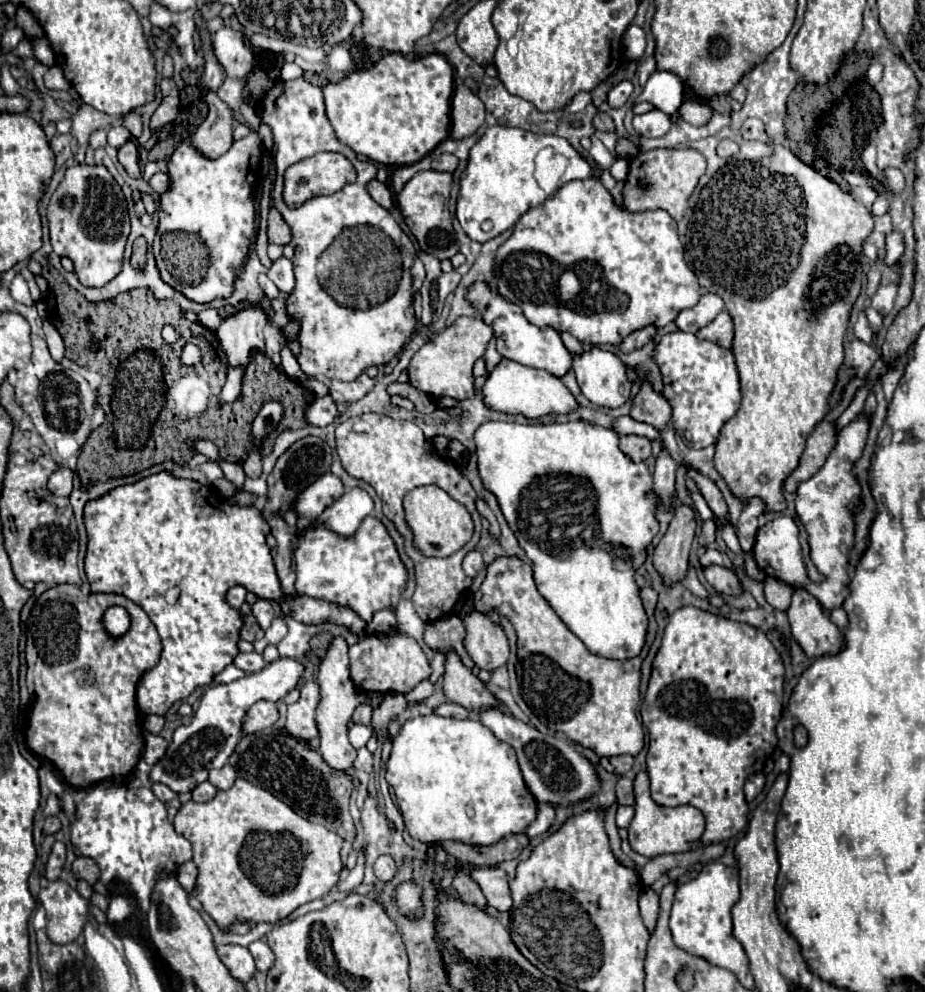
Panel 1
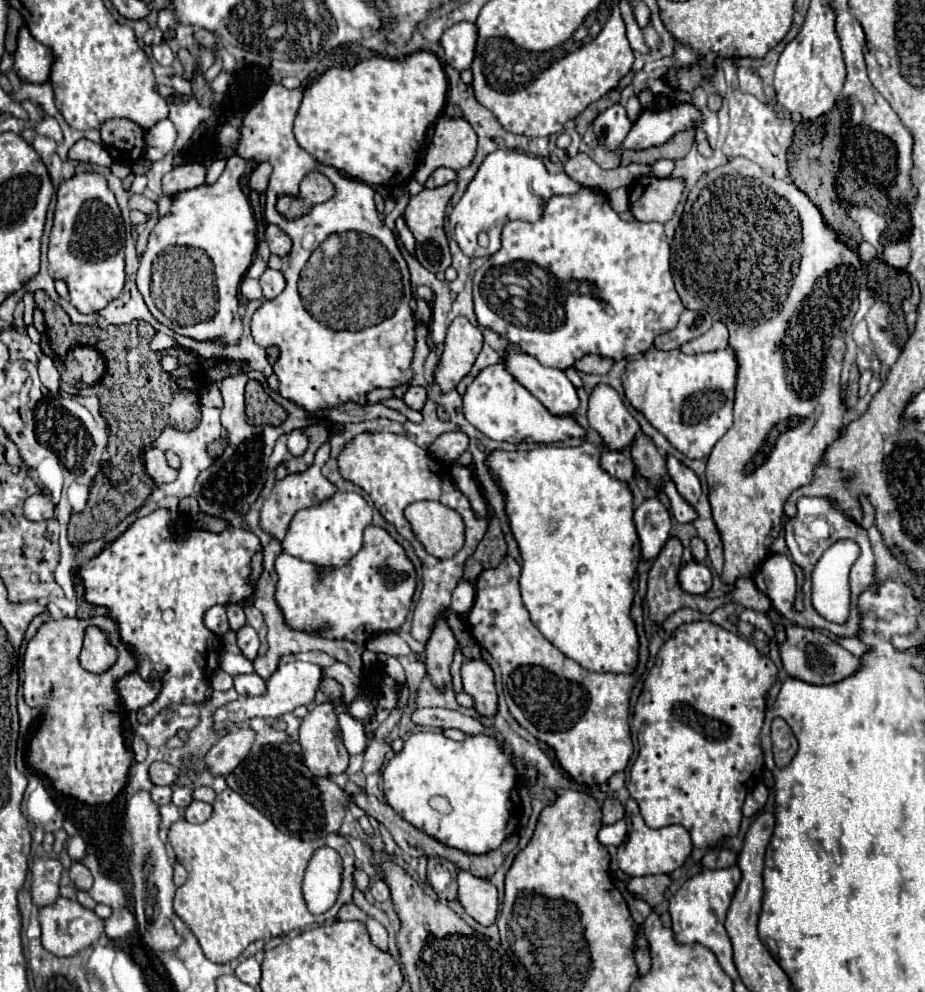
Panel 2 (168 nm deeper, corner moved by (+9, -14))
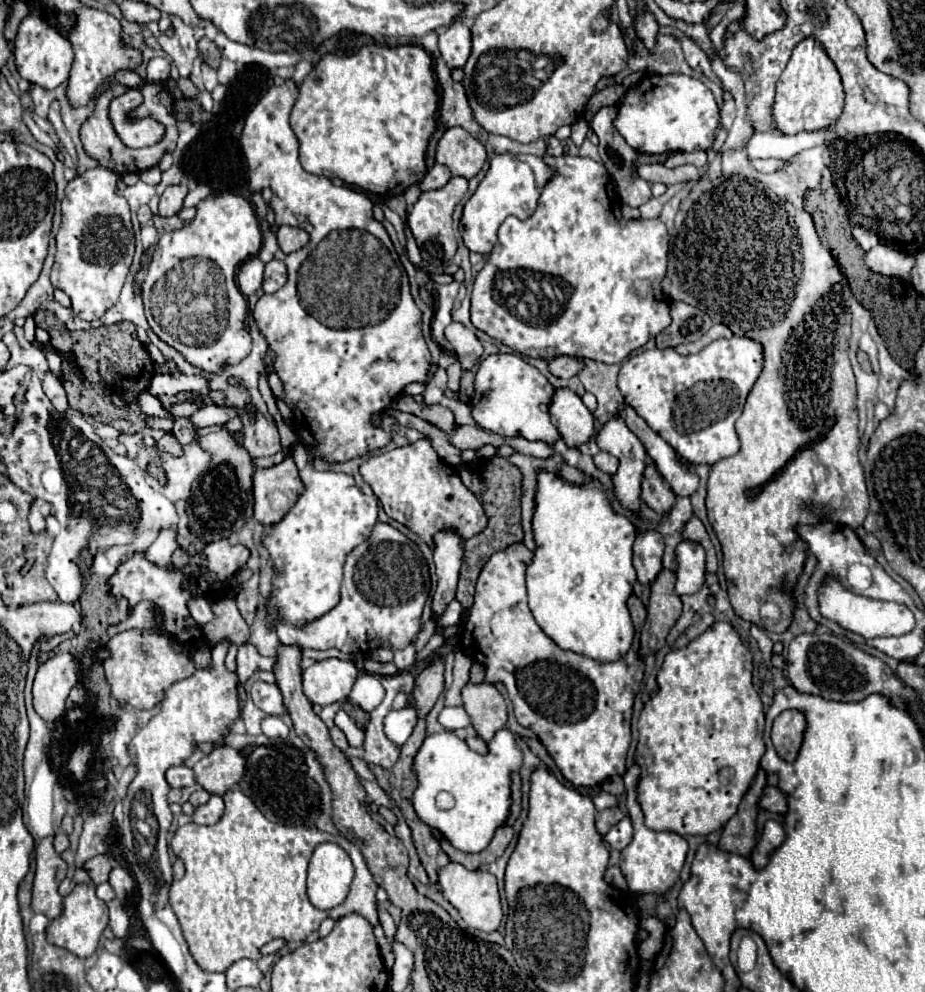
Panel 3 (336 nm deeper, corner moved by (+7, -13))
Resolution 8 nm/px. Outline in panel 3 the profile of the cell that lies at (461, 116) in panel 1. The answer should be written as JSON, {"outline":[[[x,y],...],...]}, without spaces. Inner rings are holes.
{"outline":[[[461,126],[447,128],[437,144],[437,164],[445,164],[453,176],[473,178],[477,174],[477,140]]]}

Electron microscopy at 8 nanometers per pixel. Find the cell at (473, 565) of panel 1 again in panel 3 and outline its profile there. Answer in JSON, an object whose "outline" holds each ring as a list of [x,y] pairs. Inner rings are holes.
{"outline":[[[453,600],[447,606],[447,610],[445,610],[443,618],[441,618],[441,624],[443,626],[455,626],[455,624],[461,622],[461,616],[463,616],[463,604],[459,600]]]}

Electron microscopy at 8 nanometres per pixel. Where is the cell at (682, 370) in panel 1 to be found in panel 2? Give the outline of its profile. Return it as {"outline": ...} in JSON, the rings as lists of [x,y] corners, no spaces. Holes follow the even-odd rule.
{"outline":[[[731,347],[709,351],[701,355],[685,355],[679,349],[659,351],[649,349],[641,359],[629,361],[623,375],[623,389],[627,401],[659,431],[667,441],[687,455],[689,459],[707,459],[715,443],[733,425],[733,401],[735,401],[735,381],[737,381],[737,355]]]}

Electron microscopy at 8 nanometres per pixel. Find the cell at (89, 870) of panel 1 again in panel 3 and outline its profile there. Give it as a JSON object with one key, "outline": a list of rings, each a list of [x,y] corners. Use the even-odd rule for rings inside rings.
{"outline":[[[95,856],[95,858],[87,860],[83,864],[83,868],[91,876],[93,884],[101,884],[101,882],[107,882],[107,876],[109,876],[109,870],[111,870],[111,860],[105,858],[105,856]]]}

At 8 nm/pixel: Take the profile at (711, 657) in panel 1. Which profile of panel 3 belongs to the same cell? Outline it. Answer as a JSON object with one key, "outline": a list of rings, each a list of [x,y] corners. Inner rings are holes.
{"outline":[[[715,622],[683,650],[671,650],[657,674],[659,690],[643,706],[639,716],[639,742],[635,762],[641,768],[637,802],[651,830],[669,830],[681,836],[707,836],[721,830],[737,812],[743,794],[749,790],[759,760],[765,754],[763,702],[753,686],[753,658],[735,628]]]}

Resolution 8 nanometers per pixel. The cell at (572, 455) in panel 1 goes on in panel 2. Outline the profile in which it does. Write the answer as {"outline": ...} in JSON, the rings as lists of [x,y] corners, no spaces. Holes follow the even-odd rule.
{"outline":[[[583,443],[579,447],[537,447],[533,451],[493,451],[487,457],[487,465],[491,467],[493,477],[497,479],[499,487],[505,491],[507,501],[505,507],[509,511],[509,519],[511,519],[511,529],[513,535],[519,543],[519,551],[523,557],[523,571],[521,571],[521,595],[523,595],[523,603],[531,615],[533,625],[543,633],[543,637],[553,643],[561,653],[565,653],[569,659],[577,661],[581,667],[589,669],[589,671],[599,671],[599,673],[629,673],[635,669],[637,665],[637,649],[639,649],[639,639],[635,639],[635,623],[629,617],[629,609],[633,603],[633,577],[635,577],[635,567],[641,559],[639,551],[633,551],[633,547],[637,547],[637,531],[635,531],[635,523],[633,523],[633,497],[631,491],[627,487],[627,483],[613,479],[607,471],[603,471],[599,467],[599,457],[601,451],[591,445],[591,443]]]}

